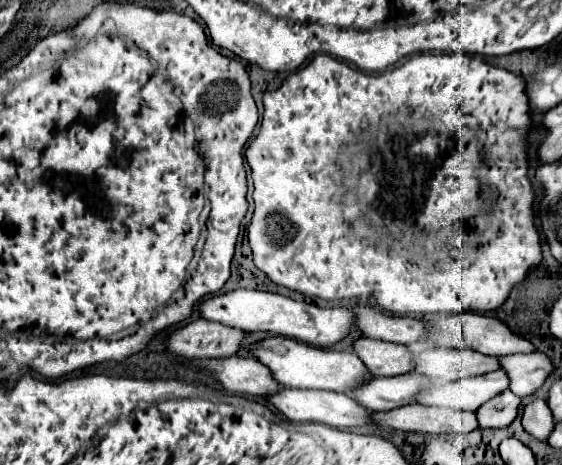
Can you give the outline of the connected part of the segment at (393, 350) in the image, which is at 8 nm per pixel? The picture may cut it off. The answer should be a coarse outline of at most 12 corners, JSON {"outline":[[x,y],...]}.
{"outline":[[358,339],[354,353],[376,377],[412,371],[406,345]]}

